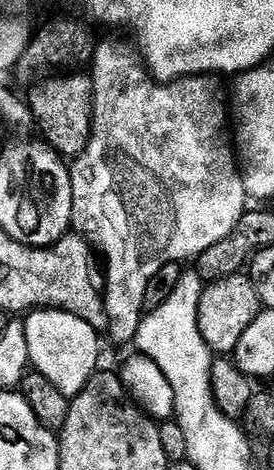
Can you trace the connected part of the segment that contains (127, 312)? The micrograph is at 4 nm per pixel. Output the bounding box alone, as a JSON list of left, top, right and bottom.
[69,40,249,345]

